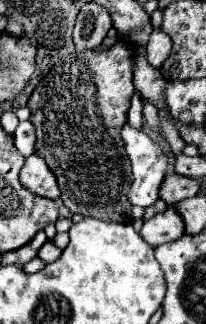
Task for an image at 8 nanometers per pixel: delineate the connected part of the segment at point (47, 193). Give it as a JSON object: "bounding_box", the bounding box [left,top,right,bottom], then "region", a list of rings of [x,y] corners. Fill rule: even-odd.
{"bounding_box":[21,155,59,199],"region":[[[39,155],[27,157],[27,161],[21,169],[21,183],[35,195],[41,195],[47,199],[59,197],[59,187],[57,187],[55,175],[51,173],[51,169],[47,169],[47,163]]]}

